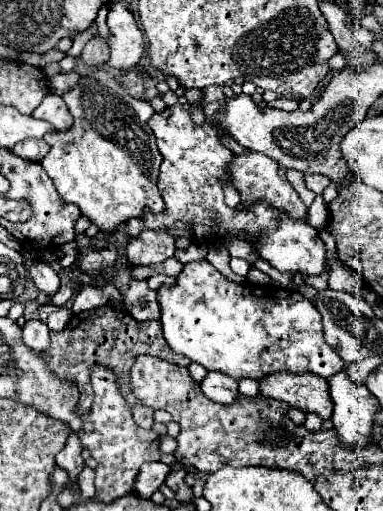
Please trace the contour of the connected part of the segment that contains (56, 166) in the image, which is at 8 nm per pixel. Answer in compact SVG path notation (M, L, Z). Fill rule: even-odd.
M101 66L91 68L71 92L63 94L63 100L75 122L65 132L43 136L51 150L41 162L61 200L79 206L81 214L107 236L131 218L141 220L145 210L163 212L165 204L157 190L161 154L147 126L155 114L151 104L129 96Z

